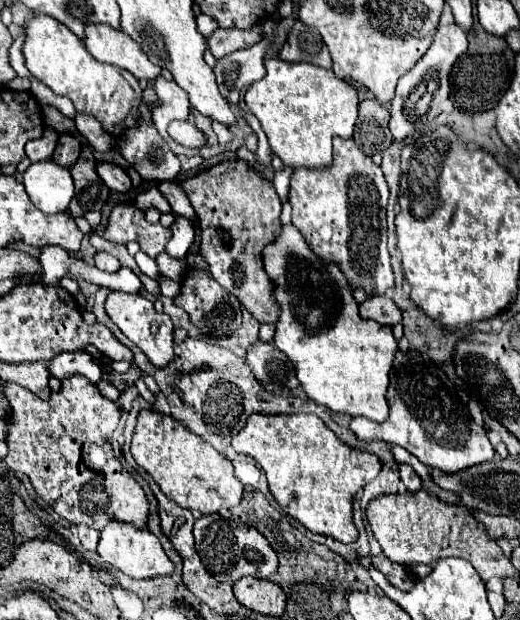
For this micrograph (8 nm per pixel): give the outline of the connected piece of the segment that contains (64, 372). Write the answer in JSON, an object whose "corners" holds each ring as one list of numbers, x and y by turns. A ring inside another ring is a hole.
{"corners":[[68,352,58,354,54,360,48,362,50,374,58,380,72,378,72,374,84,374,90,382,98,382,102,378,100,366,88,352]]}

